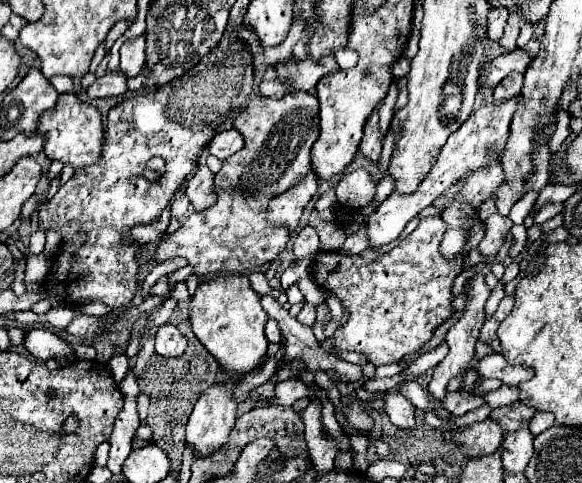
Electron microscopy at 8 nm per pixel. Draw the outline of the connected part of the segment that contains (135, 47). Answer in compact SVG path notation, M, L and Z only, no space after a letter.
M133 37L127 39L121 49L121 71L127 77L135 77L141 73L141 69L145 67L145 37Z

